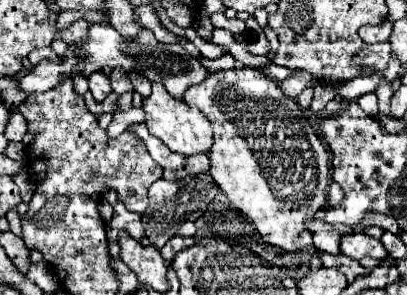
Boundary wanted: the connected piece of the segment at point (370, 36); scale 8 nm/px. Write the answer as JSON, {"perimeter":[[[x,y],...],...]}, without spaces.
{"perimeter":[[[383,21],[379,25],[363,25],[359,29],[359,37],[365,41],[365,43],[383,43],[383,41],[389,41],[389,33],[391,33],[391,21]]]}

